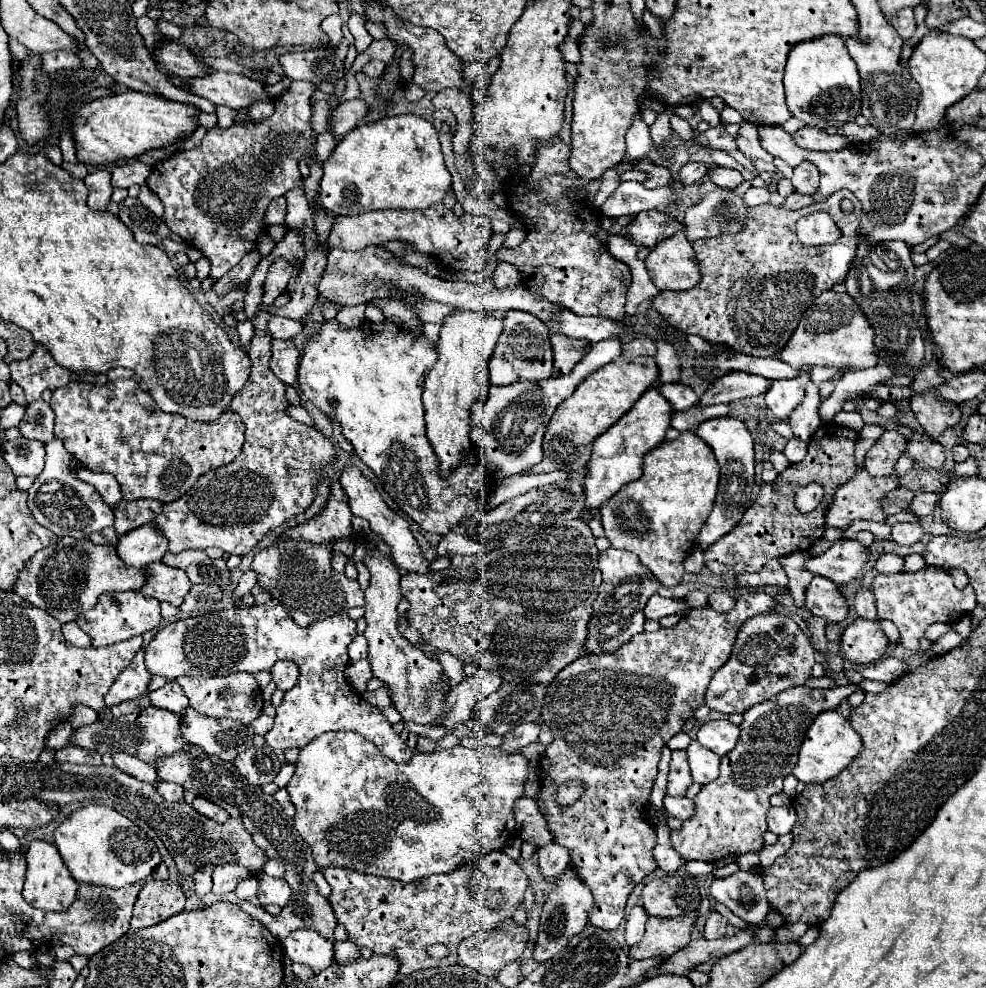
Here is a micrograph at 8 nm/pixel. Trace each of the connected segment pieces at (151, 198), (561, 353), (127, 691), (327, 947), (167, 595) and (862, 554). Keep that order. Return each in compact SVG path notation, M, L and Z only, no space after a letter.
M143 185L143 187L141 187L139 201L141 201L149 211L153 211L155 215L161 215L161 213L163 213L163 205L161 205L161 201L157 199L157 195L153 195L153 191L149 191L149 187L147 187L147 185Z
M551 331L551 347L553 347L553 377L569 375L573 367L589 353L585 351L585 339L565 339L565 335L557 335Z
M139 651L131 661L131 665L125 671L121 671L121 675L117 675L115 683L111 685L105 697L105 705L113 707L129 699L139 699L143 693L147 693L149 679L151 679L151 673L143 663L143 651Z
M297 929L281 945L291 961L305 963L313 971L323 971L333 963L333 943L317 935L317 931Z
M155 561L155 563L147 565L145 571L149 573L149 579L141 587L141 593L155 597L159 601L167 601L175 607L179 607L183 603L185 595L189 593L191 583L181 569L173 569L161 561Z
M843 539L843 541L837 541L823 555L811 557L805 563L805 569L811 571L813 575L823 575L837 585L845 585L853 581L859 575L859 571L863 571L867 557L869 557L869 551L861 543Z

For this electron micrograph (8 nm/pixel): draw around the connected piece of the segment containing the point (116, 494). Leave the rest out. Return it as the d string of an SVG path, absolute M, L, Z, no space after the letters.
M75 469L73 475L77 475L77 479L81 479L81 481L91 483L99 491L99 495L103 497L103 501L109 507L115 507L115 503L121 499L119 483L117 483L117 479L113 475L109 475L109 473L93 473L89 469Z

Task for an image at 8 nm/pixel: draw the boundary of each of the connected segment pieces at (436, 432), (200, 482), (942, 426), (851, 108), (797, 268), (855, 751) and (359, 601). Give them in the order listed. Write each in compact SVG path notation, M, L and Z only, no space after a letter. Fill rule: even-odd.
M457 311L447 317L441 325L437 353L439 359L435 367L425 377L423 405L425 405L425 423L427 437L433 445L433 451L439 455L441 475L451 475L451 471L461 465L465 453L471 449L471 415L473 403L487 397L489 389L489 357L495 349L495 343L503 331L503 321L493 317L483 317L475 311Z
M255 331L247 355L253 357L251 375L231 401L231 411L239 413L245 423L243 453L235 461L201 475L187 495L167 503L163 513L157 515L153 523L167 535L171 553L219 547L225 553L247 555L265 533L311 505L315 481L323 467L337 459L337 451L327 437L287 415L285 385L269 369L271 337L267 331Z
M931 361L921 371L917 371L911 383L913 389L913 395L909 399L911 409L917 421L921 423L921 427L933 439L937 439L945 429L957 425L961 419L959 405L937 395L935 385L943 385L943 383L945 379L941 377L937 361Z
M825 35L791 49L785 67L785 99L793 117L813 127L841 129L845 123L855 121L861 107L859 71L841 37Z
M837 191L823 203L813 203L799 211L787 211L781 207L773 207L771 203L759 205L749 209L747 225L737 235L721 235L711 239L699 239L693 243L693 249L699 259L701 269L701 283L689 291L663 291L653 299L655 311L661 313L661 317L673 325L681 333L693 333L699 335L711 343L719 343L725 347L731 347L735 351L753 355L753 357L775 357L789 341L793 331L797 329L799 319L803 317L805 309L827 289L831 289L835 283L843 283L847 277L847 271L851 267L851 261L855 257L857 245L859 245L859 215L861 214L861 202L851 191ZM843 199L852 201L853 213L843 215L840 202ZM824 211L832 216L837 227L843 231L843 237L837 239L833 245L821 245L821 247L807 247L799 243L795 233L797 219Z
M825 711L809 727L793 775L803 783L825 783L839 775L861 753L861 747L861 737L853 731L851 723L837 711Z
M275 539L267 549L257 551L251 561L251 571L257 573L257 585L273 599L281 601L289 609L293 621L297 621L301 627L327 619L329 615L349 611L351 607L365 605L359 583L355 579L347 579L343 573L333 571L331 547L331 543L315 545L305 541Z

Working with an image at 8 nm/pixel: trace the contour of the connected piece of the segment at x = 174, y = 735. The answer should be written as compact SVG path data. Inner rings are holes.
M147 707L137 713L113 719L113 721L95 721L93 725L79 727L73 731L69 743L81 749L87 749L87 751L99 751L99 755L125 751L129 755L139 757L141 761L149 765L155 765L157 759L187 747L187 741L183 741L179 733L179 719L181 717L177 713L157 709L157 707Z

